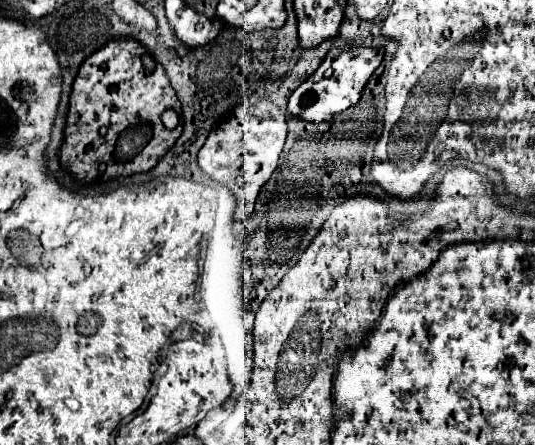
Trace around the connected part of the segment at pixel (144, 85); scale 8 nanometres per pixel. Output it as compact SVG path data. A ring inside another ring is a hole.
M131 38L109 42L89 56L79 68L69 98L71 108L67 110L59 164L63 172L71 172L83 184L149 172L183 130L181 124L175 130L163 126L161 114L173 108L181 116L181 104L161 64ZM103 126L107 128L105 136L99 134Z

